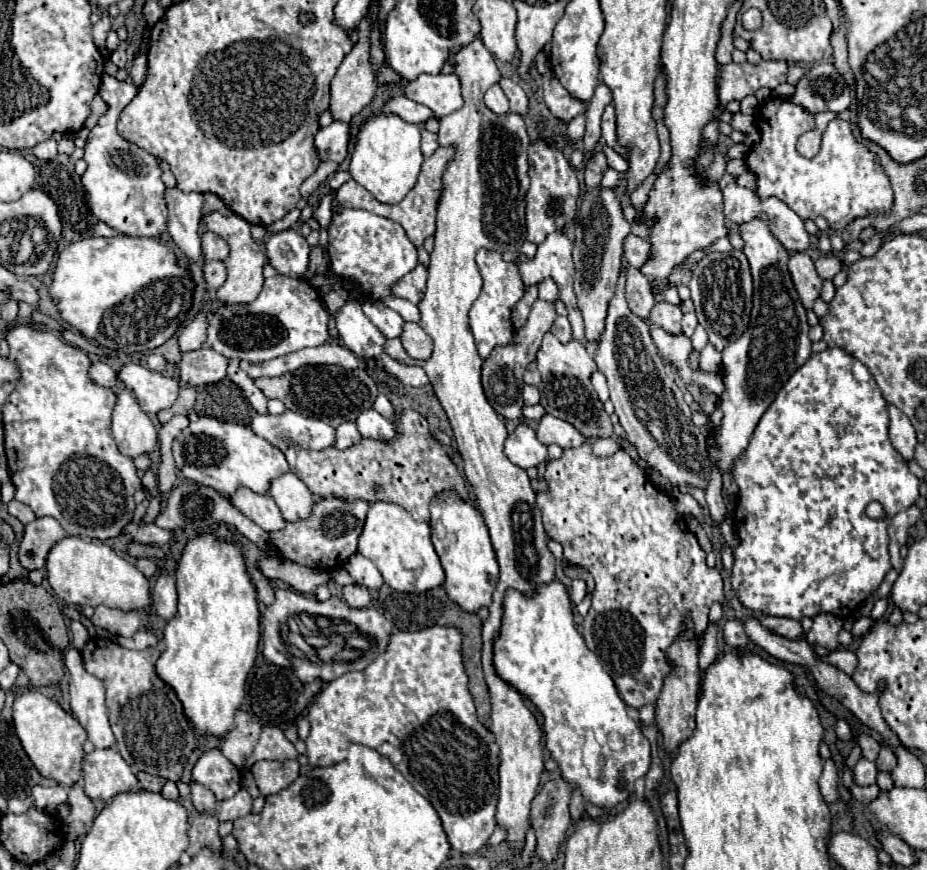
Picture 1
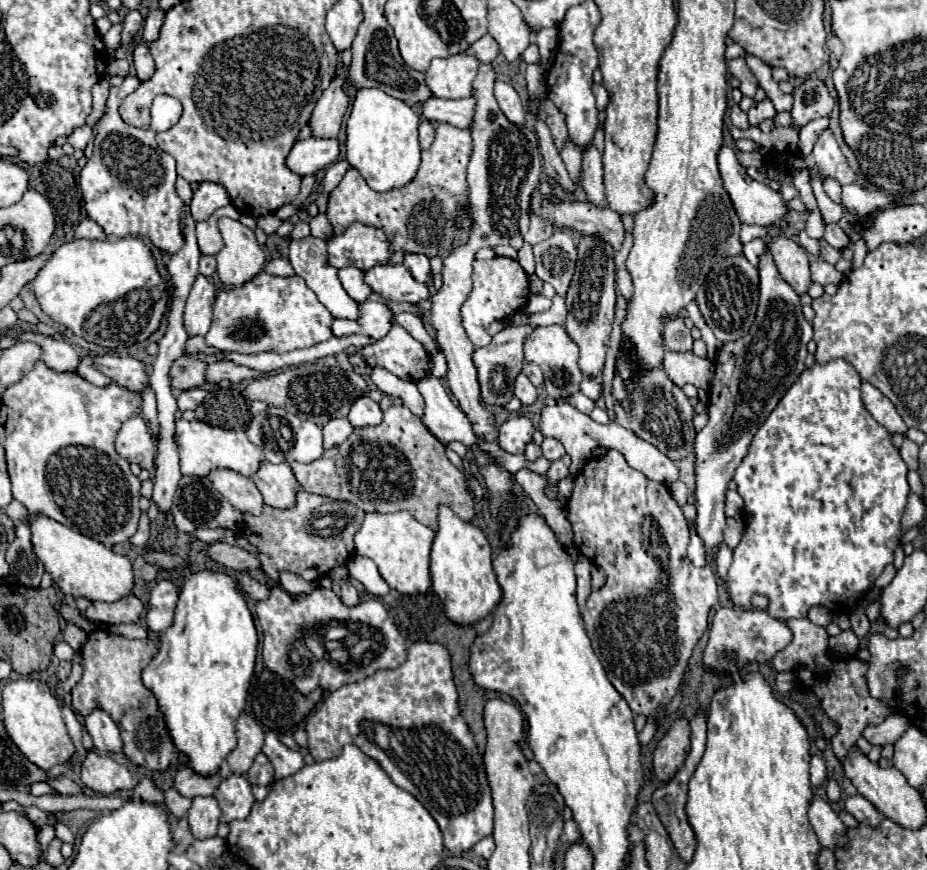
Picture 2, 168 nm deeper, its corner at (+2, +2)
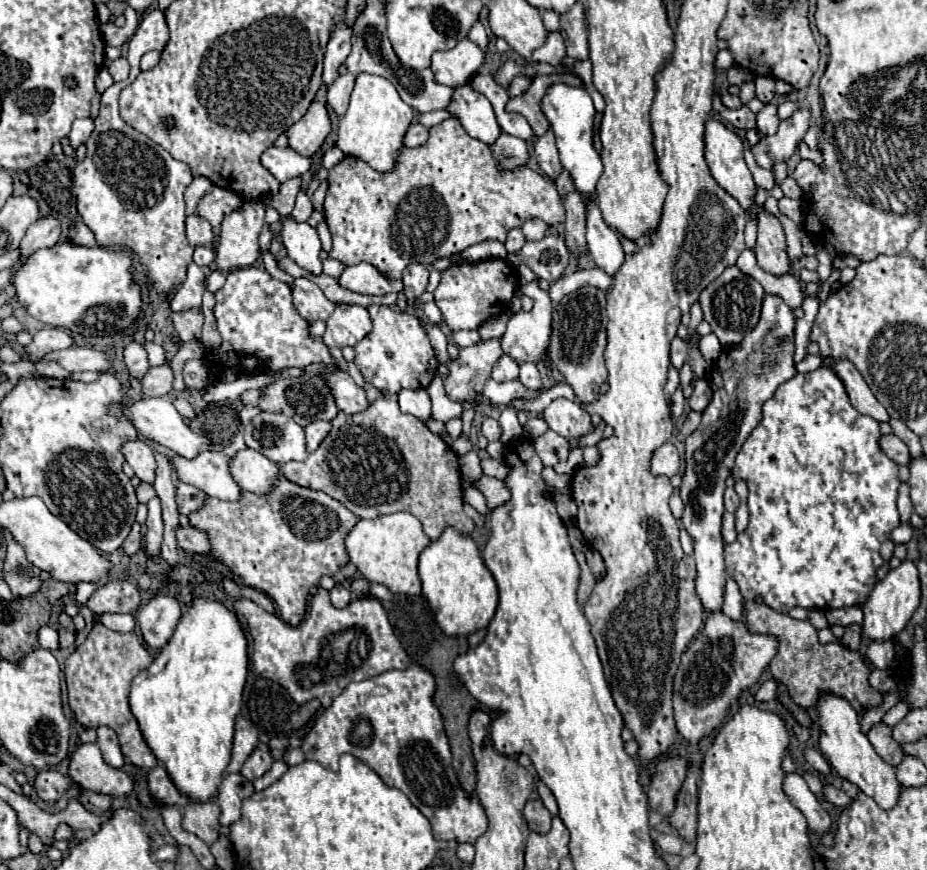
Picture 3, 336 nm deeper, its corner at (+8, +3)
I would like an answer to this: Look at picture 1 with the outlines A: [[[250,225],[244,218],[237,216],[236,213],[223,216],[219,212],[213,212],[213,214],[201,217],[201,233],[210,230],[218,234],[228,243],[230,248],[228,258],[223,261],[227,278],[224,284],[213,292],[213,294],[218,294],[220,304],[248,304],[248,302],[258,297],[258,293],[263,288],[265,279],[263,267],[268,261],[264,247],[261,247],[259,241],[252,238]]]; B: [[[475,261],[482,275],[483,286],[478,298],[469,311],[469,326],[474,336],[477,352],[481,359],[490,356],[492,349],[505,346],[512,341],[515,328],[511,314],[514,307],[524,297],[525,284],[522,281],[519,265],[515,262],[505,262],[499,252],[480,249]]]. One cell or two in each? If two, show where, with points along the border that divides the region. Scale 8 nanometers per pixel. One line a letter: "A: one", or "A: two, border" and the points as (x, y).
A: one
B: one

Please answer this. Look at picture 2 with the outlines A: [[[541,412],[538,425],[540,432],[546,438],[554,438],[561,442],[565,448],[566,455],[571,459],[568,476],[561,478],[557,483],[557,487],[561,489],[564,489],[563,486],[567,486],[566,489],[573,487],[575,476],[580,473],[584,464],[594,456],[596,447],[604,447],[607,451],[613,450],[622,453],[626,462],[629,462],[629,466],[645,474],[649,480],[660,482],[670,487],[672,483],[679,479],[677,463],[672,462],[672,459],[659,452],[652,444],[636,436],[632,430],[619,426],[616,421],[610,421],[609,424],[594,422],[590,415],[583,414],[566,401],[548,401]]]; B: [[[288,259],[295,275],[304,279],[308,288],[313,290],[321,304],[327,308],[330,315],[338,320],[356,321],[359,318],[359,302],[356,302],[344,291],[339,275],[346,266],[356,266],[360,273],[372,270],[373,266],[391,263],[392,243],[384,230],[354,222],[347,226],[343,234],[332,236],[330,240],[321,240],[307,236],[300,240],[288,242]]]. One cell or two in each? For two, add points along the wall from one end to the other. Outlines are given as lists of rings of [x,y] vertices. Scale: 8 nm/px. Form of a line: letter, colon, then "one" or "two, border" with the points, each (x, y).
A: one
B: two, border (327, 240), (328, 260), (340, 271)

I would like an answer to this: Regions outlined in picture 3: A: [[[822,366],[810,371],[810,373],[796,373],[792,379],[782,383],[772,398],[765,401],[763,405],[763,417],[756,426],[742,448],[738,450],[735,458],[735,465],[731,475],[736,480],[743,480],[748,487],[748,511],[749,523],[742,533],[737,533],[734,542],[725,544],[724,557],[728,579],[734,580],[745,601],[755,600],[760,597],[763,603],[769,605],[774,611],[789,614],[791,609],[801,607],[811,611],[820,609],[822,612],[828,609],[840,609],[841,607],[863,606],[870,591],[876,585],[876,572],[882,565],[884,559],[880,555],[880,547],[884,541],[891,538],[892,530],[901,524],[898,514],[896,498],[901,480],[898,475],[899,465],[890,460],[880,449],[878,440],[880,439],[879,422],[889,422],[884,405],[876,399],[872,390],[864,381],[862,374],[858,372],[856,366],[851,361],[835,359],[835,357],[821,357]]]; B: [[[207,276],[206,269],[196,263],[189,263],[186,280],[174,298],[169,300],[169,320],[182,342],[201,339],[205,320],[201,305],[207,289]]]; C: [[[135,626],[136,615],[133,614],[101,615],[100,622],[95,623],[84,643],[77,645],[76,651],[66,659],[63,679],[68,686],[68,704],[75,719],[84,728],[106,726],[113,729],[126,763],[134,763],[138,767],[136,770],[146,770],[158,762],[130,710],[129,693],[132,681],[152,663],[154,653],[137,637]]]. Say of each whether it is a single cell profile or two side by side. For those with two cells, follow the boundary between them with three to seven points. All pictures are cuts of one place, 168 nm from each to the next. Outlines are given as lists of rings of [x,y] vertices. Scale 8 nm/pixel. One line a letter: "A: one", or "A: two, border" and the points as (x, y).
A: two, border (822, 365), (828, 366), (839, 378), (849, 402), (859, 412), (871, 416), (878, 422)
B: two, border (200, 308), (191, 307), (171, 312)
C: two, border (99, 623), (101, 622), (111, 630), (120, 632), (133, 631)

